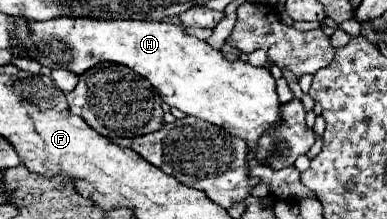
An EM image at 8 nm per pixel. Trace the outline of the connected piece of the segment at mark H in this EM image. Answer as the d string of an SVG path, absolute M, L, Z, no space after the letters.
M63 16L63 18L55 18L55 20L47 20L47 22L29 22L29 30L31 30L31 38L25 40L23 46L27 48L27 56L35 58L41 66L49 66L49 68L63 68L65 66L79 76L99 62L125 64L131 70L135 70L137 74L145 76L153 84L153 88L159 92L163 102L167 102L171 108L175 106L185 116L201 118L201 120L211 122L219 128L225 128L225 132L229 132L237 138L243 138L247 142L247 150L249 150L249 154L247 154L249 176L259 178L269 188L269 196L273 196L275 200L289 200L289 202L303 200L303 198L317 198L315 192L307 190L301 184L301 180L299 180L301 172L295 166L287 166L283 170L273 170L255 158L257 140L265 132L271 132L273 128L277 128L277 124L281 122L281 102L279 102L279 96L275 92L275 78L269 72L269 68L263 68L263 66L257 68L257 66L251 66L249 62L243 62L243 60L231 62L223 56L223 52L211 48L203 40L187 36L183 28L179 28L171 22L89 20L89 18Z

